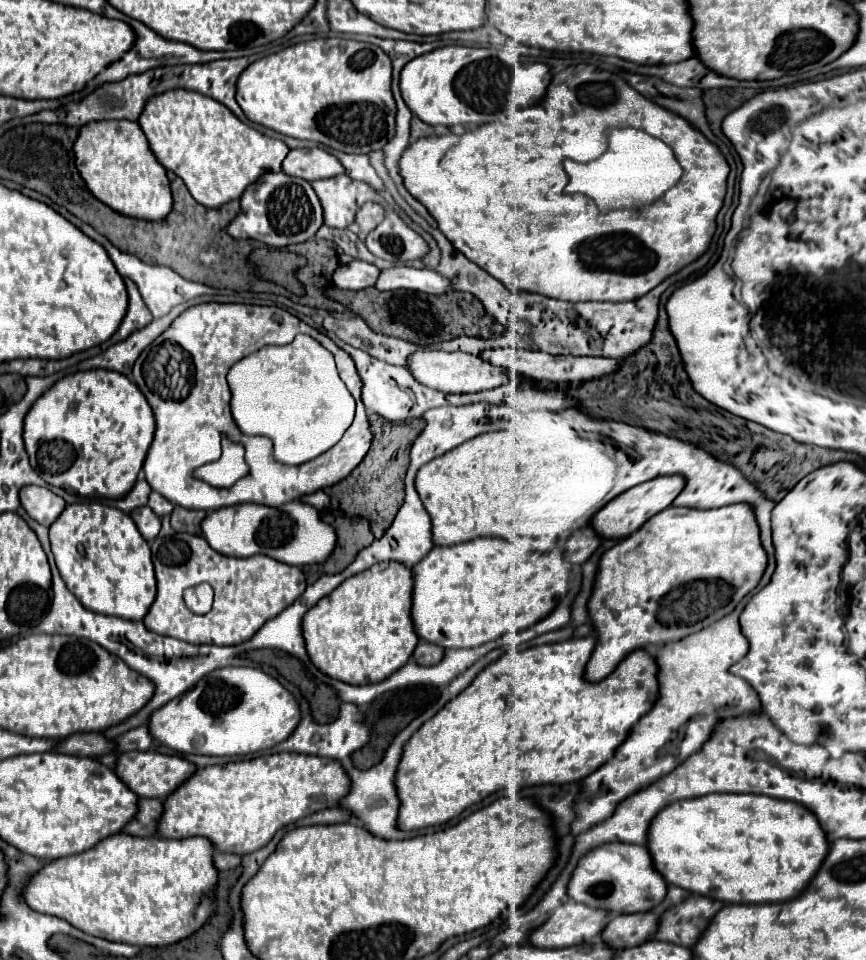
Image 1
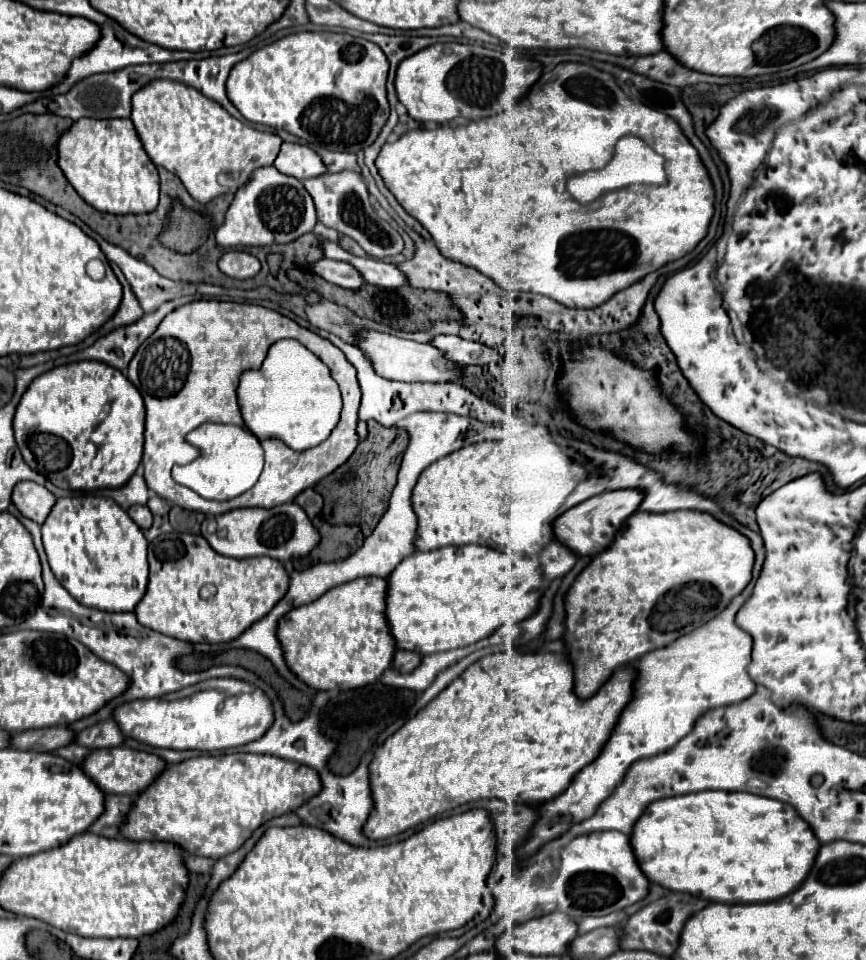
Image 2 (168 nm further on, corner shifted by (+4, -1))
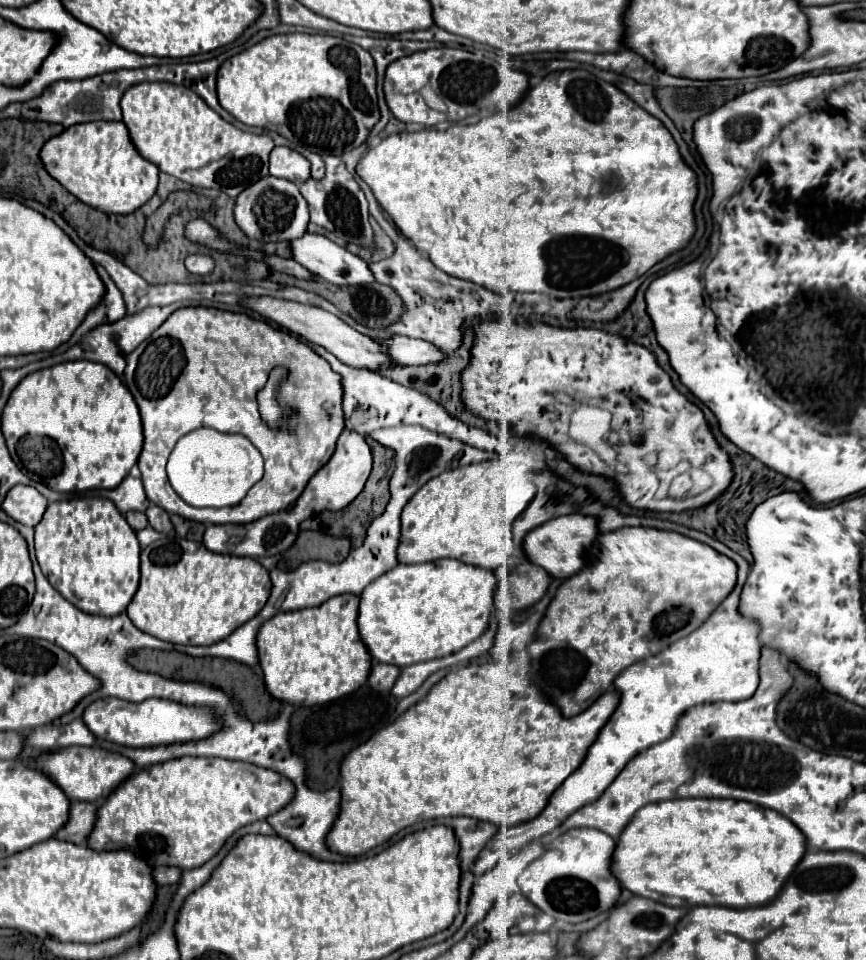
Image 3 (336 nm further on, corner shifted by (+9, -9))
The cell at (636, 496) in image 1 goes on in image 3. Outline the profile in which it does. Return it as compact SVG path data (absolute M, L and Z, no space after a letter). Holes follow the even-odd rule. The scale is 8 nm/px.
M572 513L548 521L530 531L528 537L524 539L524 553L530 563L544 569L552 579L568 579L584 567L586 553L592 547L596 535L598 535L598 521L594 517Z

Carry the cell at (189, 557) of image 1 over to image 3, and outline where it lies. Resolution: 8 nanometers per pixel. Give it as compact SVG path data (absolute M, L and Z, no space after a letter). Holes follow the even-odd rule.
M164 537L142 549L140 587L126 613L148 635L180 645L212 645L250 621L270 597L268 571L252 557L212 553L204 543Z

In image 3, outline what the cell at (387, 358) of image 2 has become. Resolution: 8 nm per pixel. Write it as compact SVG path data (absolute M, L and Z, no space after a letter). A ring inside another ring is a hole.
M244 297L242 305L256 311L258 315L278 323L280 327L304 337L306 341L322 345L334 357L344 361L346 365L352 365L358 369L368 369L368 371L378 371L380 365L392 365L392 361L384 355L382 345L374 345L374 341L370 337L358 333L356 329L346 325L342 319L338 319L336 315L332 315L320 307L304 305L304 303L296 303L296 301L286 301L286 299L276 299L276 297Z

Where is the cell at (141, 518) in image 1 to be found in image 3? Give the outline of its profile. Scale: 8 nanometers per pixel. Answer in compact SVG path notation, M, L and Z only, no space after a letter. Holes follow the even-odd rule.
M128 511L128 513L126 513L126 521L130 523L130 527L132 527L134 531L140 531L140 529L144 529L144 527L148 525L146 515L140 513L140 511Z

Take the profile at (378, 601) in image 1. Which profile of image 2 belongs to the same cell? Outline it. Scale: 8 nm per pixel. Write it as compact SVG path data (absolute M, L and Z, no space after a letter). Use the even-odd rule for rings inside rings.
M361 577L333 587L317 601L291 609L279 621L279 641L285 651L289 669L309 687L359 689L375 683L391 667L395 641L383 621L385 577Z

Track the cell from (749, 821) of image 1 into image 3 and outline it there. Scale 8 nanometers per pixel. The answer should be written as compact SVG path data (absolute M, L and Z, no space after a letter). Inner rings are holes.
M676 798L638 809L616 843L612 871L624 889L652 901L662 901L670 907L750 907L774 899L804 853L806 841L802 831L780 813L736 799Z

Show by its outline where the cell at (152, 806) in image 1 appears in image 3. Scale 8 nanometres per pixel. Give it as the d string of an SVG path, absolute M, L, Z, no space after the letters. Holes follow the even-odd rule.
M72 801L70 821L66 821L66 825L54 837L74 845L86 845L86 837L92 831L94 821L96 821L96 805L84 801Z

